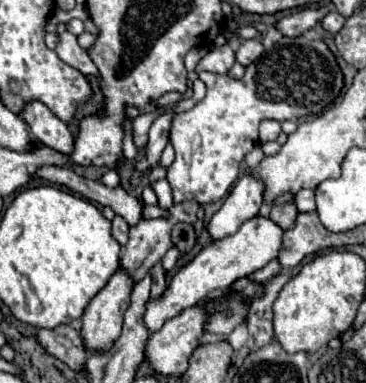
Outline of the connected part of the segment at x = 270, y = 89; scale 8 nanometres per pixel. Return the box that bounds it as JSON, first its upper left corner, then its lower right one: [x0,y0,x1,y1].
[168,35,342,205]

